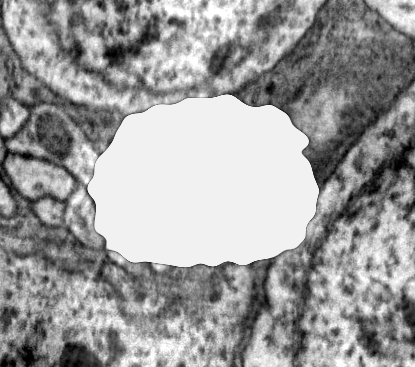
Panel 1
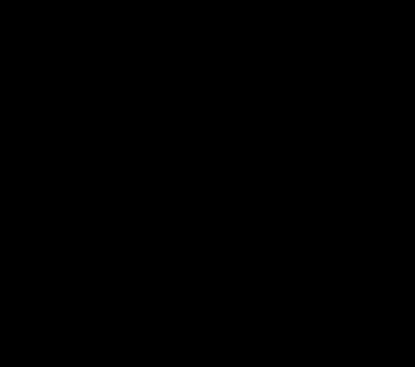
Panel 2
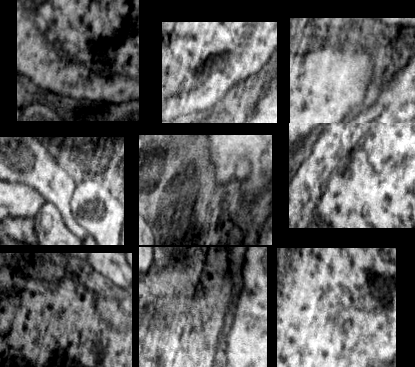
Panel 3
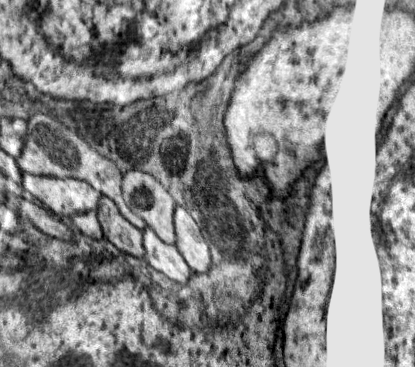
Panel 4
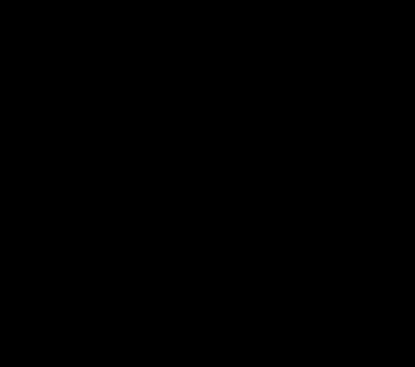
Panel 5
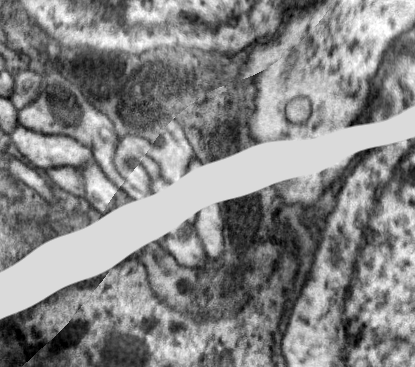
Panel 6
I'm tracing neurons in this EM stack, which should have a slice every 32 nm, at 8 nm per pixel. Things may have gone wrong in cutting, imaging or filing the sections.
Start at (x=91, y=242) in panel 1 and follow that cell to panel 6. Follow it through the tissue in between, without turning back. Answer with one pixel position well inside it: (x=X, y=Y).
(x=101, y=192)

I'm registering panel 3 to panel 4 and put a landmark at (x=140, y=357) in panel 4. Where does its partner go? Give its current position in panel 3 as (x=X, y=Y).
(x=76, y=361)

